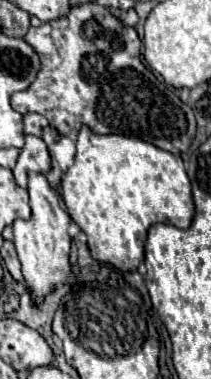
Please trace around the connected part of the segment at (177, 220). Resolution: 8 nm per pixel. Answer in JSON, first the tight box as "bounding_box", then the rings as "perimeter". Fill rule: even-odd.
{"bounding_box":[62,127,194,271],"perimeter":[[[82,127],[78,133],[74,165],[66,171],[62,189],[68,215],[86,233],[92,257],[102,263],[110,263],[120,271],[134,271],[144,261],[144,243],[152,225],[170,223],[178,229],[188,229],[194,217],[190,179],[180,157],[140,139],[124,135],[96,135],[88,127]]]}

